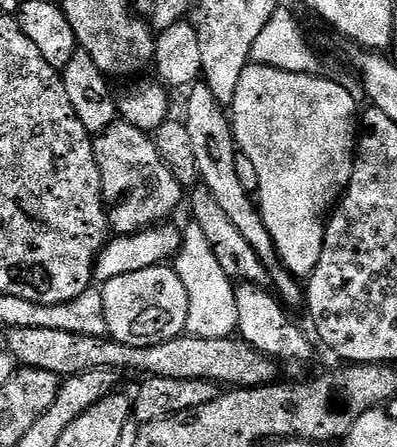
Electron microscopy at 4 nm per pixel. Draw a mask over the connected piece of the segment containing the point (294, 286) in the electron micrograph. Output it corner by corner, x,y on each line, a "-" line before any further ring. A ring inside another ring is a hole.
198,81
188,92
189,100
185,103
183,122
187,125
187,134
191,136
191,150
195,152
195,165
199,165
200,182
219,201
219,209
224,209
227,218
235,224
235,229
243,233
243,238
251,244
251,249
259,253
259,261
263,261
268,278
273,279
276,294
286,304
302,302
303,287
296,278
290,275
281,265
275,245
271,241
271,233
267,233
267,225
263,225
263,217
258,204
251,198
251,192
243,189
243,181
239,181
239,173
235,173
235,157
239,153
236,139
233,137
230,116
226,108
215,99
215,93
205,82

